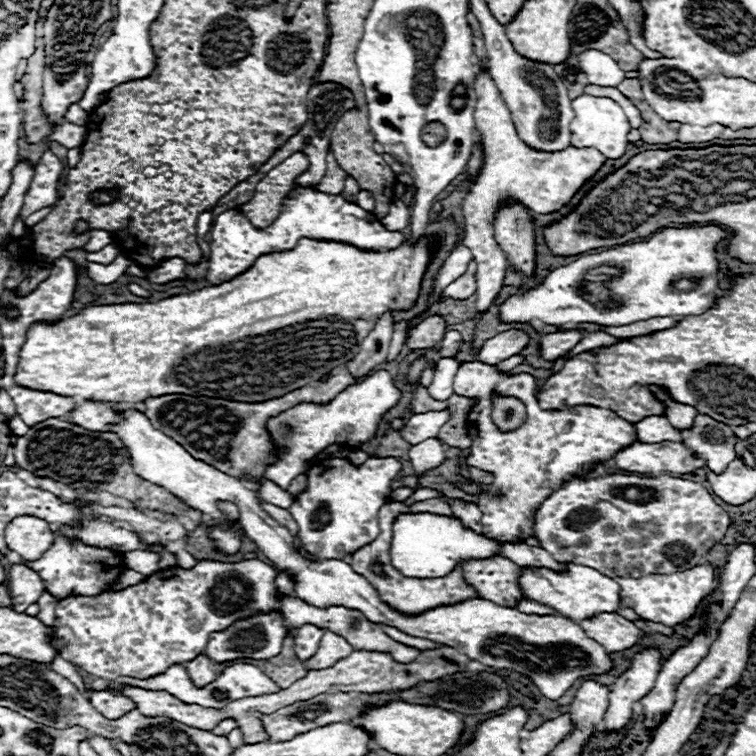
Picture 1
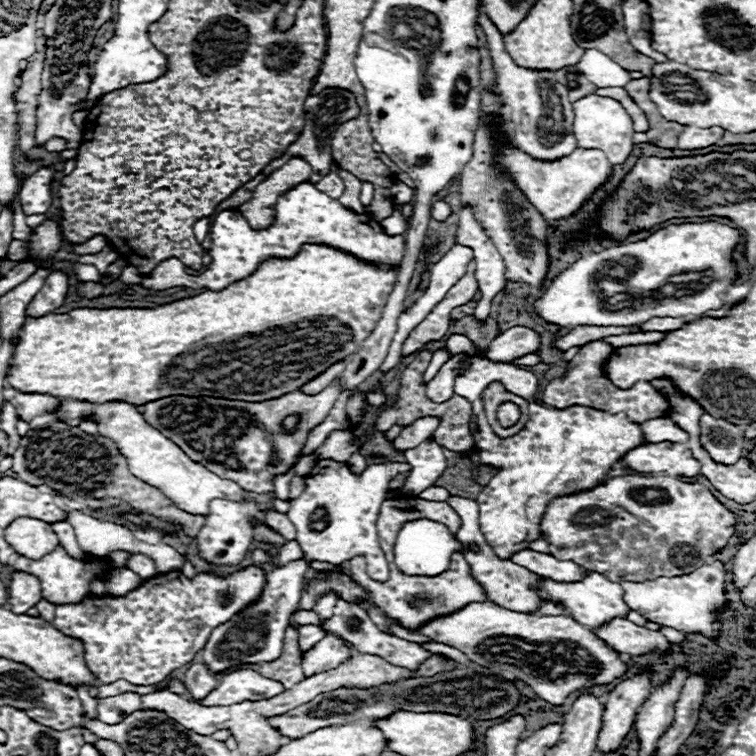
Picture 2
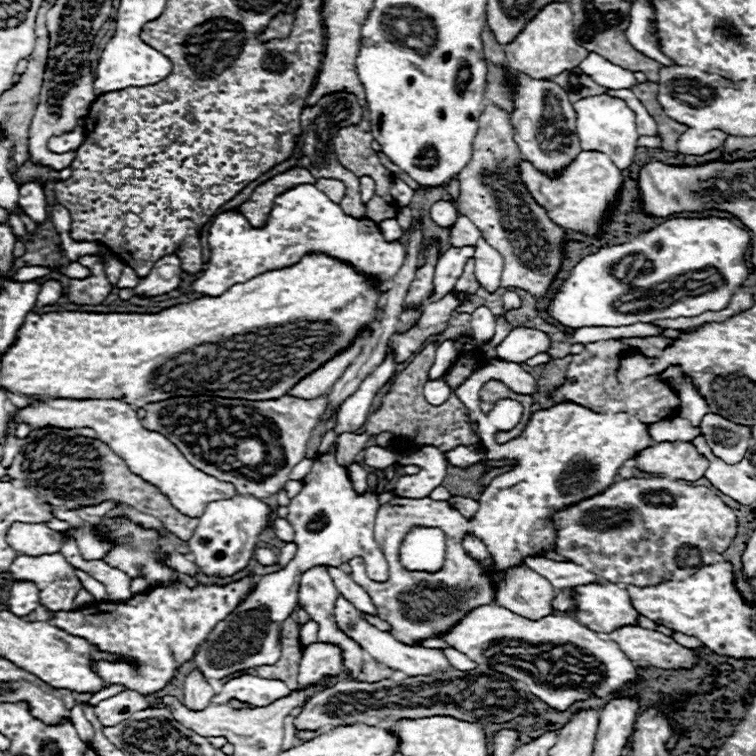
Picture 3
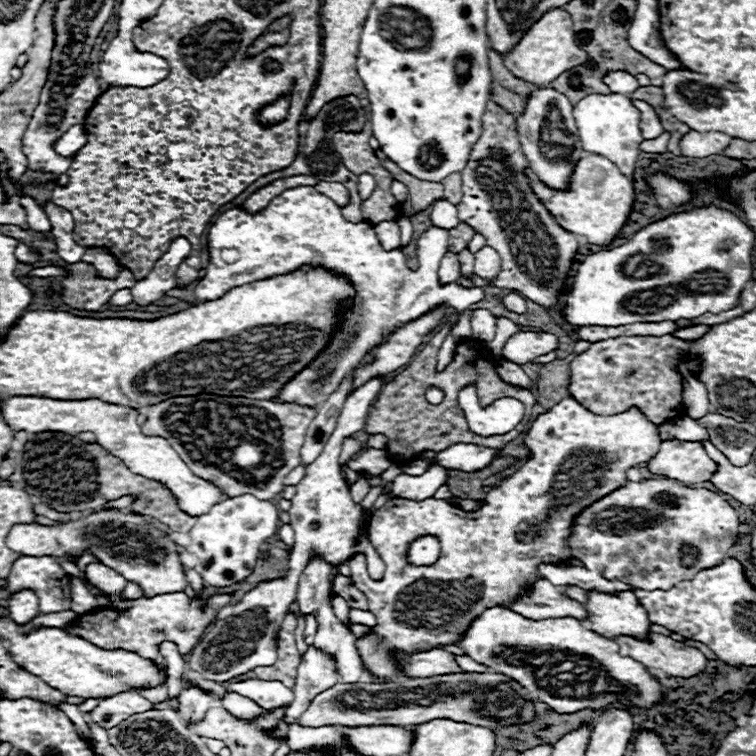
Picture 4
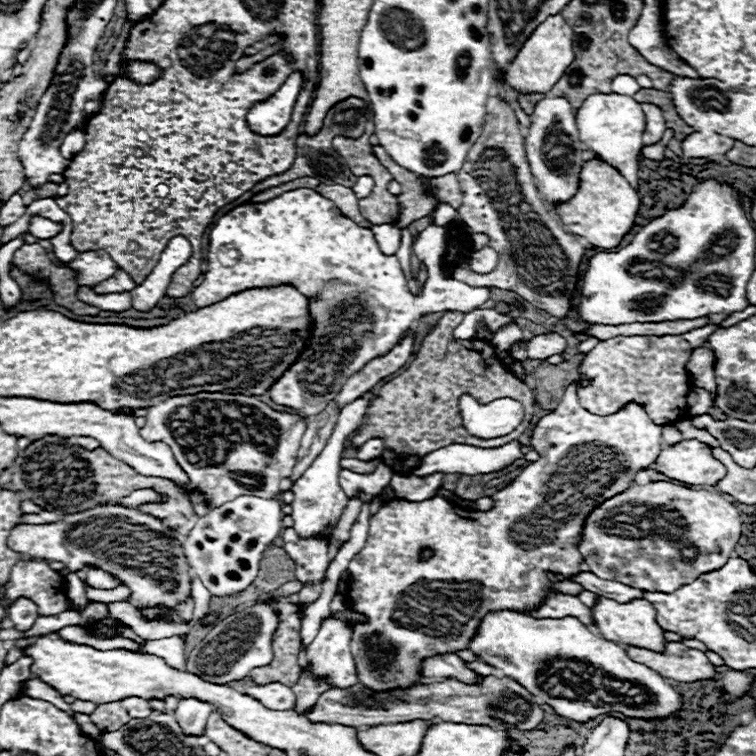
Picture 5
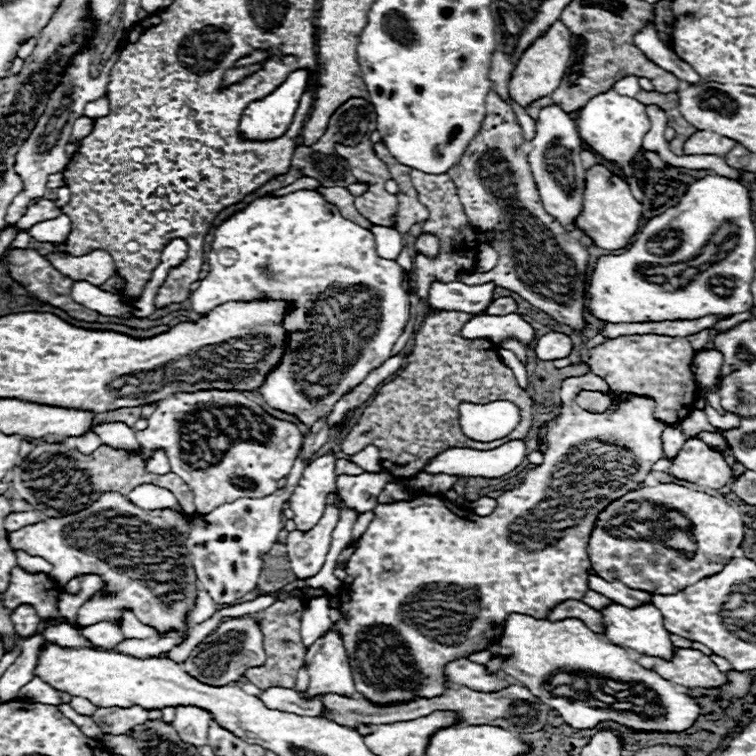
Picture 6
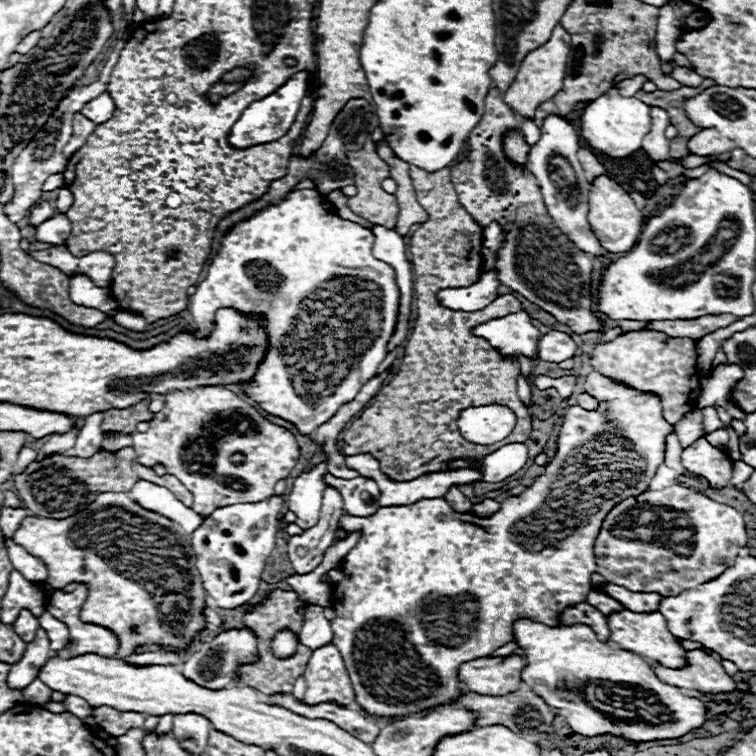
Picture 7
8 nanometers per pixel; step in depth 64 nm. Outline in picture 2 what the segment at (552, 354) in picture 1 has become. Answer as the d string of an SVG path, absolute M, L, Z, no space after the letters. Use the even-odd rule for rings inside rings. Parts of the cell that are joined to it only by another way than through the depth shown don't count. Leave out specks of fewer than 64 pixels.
M578 326L572 328L564 338L556 340L556 346L560 350L568 350L572 346L584 346L586 342L592 340L602 340L608 336L620 336L620 334L636 334L642 332L638 326L622 326L622 328L596 328L596 326Z

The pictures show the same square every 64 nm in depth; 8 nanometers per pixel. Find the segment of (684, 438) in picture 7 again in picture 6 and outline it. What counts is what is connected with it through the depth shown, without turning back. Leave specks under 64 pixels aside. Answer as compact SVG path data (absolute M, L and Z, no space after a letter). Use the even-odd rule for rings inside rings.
M692 410L690 416L680 422L680 428L682 428L682 432L684 432L688 438L692 438L692 436L696 436L696 434L700 434L700 432L708 432L708 430L710 430L710 432L716 432L716 428L712 428L712 426L708 424L708 418L706 418L706 414L704 414L702 410Z

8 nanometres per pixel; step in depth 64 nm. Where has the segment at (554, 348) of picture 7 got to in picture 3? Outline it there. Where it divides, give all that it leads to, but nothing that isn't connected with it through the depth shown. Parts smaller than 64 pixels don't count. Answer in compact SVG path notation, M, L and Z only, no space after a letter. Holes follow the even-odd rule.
M514 328L504 340L502 344L496 348L498 358L500 360L510 360L510 362L526 362L528 358L546 352L550 348L550 336L540 332L540 330L532 330L532 328Z

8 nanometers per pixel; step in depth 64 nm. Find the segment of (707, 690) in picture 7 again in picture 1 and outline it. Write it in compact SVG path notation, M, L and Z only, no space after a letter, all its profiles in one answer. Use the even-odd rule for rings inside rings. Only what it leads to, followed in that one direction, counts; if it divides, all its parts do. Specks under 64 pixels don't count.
M600 614L592 620L580 622L586 628L586 634L598 644L602 644L608 652L622 652L644 640L646 632L642 632L634 622L622 618L620 614Z

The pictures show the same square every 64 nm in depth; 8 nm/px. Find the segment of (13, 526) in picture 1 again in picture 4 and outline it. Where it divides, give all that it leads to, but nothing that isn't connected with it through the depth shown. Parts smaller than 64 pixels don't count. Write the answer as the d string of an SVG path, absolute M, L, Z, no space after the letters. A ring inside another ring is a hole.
M100 510L58 526L16 524L6 536L6 546L22 556L54 556L54 558L66 558L70 554L78 558L82 556L77 563L82 580L86 580L86 566L98 560L104 566L122 574L128 582L138 584L142 588L144 598L182 592L188 586L187 576L189 583L194 585L192 588L196 596L203 597L201 576L193 569L186 569L184 572L176 544L164 532L156 530L156 526L148 526L144 518L134 512L126 514L120 510Z

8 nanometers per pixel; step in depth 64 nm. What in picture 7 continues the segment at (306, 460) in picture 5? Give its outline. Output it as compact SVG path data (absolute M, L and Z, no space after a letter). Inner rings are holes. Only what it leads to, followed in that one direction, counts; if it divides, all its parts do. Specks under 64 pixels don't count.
M282 494L257 503L238 503L218 508L192 534L196 568L202 576L206 594L218 608L240 608L258 592L264 564L274 550L278 518L284 502Z

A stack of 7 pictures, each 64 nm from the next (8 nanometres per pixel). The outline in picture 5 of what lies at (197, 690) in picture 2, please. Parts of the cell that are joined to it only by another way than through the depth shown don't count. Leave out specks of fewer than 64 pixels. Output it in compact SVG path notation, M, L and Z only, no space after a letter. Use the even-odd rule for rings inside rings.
M180 700L176 708L176 722L180 724L184 734L202 736L206 728L206 720L212 714L210 704L202 704L200 700Z

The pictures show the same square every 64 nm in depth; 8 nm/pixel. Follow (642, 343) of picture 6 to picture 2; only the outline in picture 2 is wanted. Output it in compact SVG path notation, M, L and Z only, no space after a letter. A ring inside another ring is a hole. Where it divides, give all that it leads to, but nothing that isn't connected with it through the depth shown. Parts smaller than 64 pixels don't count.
M596 340L596 342L582 346L582 350L568 362L564 376L552 380L546 386L542 400L554 408L578 404L578 406L590 406L596 410L604 410L610 414L626 414L628 418L636 420L638 424L652 420L652 418L666 416L670 412L670 402L650 382L636 382L632 388L622 390L622 388L616 388L610 378L606 378L602 368L608 364L612 352L614 352L614 346L610 346L602 340Z

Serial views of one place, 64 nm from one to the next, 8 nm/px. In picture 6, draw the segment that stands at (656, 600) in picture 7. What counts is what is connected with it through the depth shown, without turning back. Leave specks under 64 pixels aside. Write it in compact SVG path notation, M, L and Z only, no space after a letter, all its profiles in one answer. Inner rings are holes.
M590 576L590 590L604 594L616 604L622 604L626 608L638 608L642 604L652 604L652 594L642 590L632 590L628 586L622 586L620 582L608 582L600 576Z

